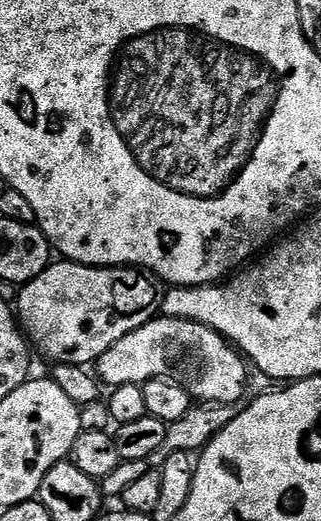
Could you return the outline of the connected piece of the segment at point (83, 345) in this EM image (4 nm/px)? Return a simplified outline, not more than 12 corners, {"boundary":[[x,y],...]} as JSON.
{"boundary":[[54,260],[16,317],[51,363],[89,367],[159,317],[140,266]]}

